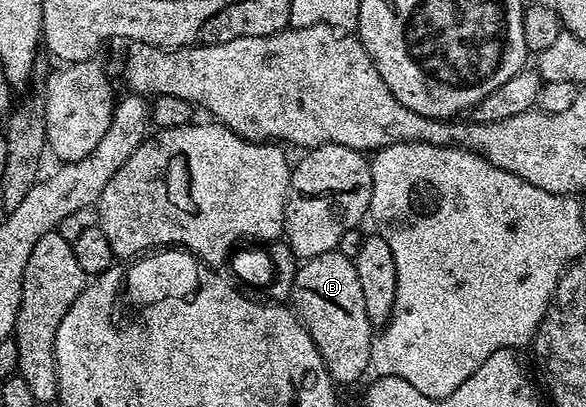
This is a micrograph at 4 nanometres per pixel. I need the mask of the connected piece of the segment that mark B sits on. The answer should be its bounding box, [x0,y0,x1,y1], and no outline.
[289,250,375,383]

